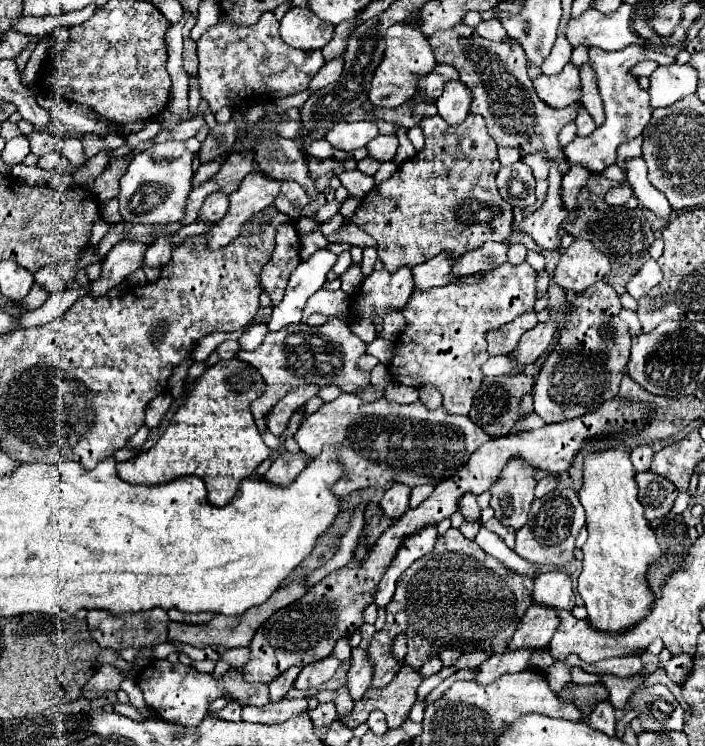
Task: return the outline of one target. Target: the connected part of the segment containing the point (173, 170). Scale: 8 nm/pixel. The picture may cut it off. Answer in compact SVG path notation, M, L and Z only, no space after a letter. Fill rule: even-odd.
M165 141L135 155L129 165L129 171L121 179L121 191L117 197L123 221L143 225L179 221L183 217L185 201L191 191L193 157L195 155L185 149L183 141Z

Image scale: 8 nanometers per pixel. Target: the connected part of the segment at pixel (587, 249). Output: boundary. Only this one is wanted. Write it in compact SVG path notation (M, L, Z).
M575 239L557 263L553 281L565 291L583 293L583 289L609 275L609 259L587 239Z

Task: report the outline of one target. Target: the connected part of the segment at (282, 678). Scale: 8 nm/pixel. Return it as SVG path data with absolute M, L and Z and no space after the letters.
M295 665L291 669L287 669L287 673L281 673L279 677L275 677L275 681L271 681L269 691L271 691L271 701L279 701L285 697L285 693L293 687L293 681L297 679L297 675L301 673L303 667Z

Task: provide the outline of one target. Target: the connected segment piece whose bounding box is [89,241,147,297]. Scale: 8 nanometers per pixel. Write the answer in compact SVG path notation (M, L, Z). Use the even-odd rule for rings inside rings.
M119 241L101 263L101 277L91 283L91 297L103 297L109 289L121 285L129 273L141 267L143 255L147 251L145 243L139 241Z

